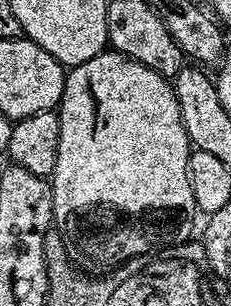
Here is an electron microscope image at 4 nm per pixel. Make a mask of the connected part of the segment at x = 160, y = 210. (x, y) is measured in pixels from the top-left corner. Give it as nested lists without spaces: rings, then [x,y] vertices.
[[[110,48],[103,53],[93,56],[93,60],[85,60],[85,64],[70,67],[66,71],[67,83],[63,89],[63,101],[57,107],[61,136],[57,148],[57,164],[55,173],[50,175],[49,181],[53,192],[53,208],[55,209],[54,223],[62,236],[67,236],[64,242],[66,248],[71,248],[73,256],[91,268],[102,268],[105,273],[118,269],[131,258],[150,255],[154,247],[173,244],[176,240],[190,239],[193,228],[193,216],[196,215],[193,188],[189,180],[189,160],[191,159],[191,138],[185,132],[185,124],[181,120],[181,108],[175,95],[174,85],[163,78],[153,68],[141,64],[124,54],[118,54]]]

